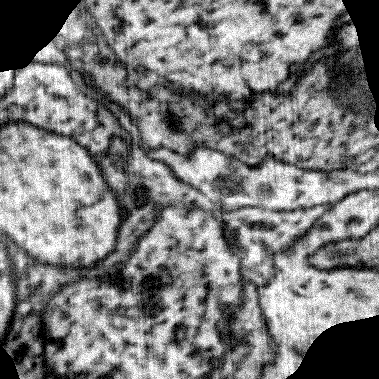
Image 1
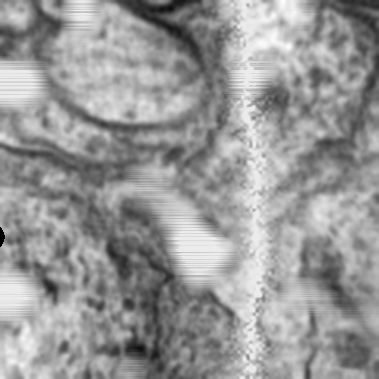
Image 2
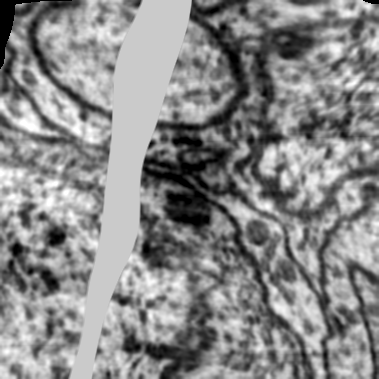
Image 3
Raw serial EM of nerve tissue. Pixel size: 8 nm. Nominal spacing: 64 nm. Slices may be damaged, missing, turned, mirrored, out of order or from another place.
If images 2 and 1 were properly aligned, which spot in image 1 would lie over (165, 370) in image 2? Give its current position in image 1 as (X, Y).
(330, 90)

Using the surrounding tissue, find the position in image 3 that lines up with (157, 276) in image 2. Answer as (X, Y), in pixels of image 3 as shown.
(203, 281)

